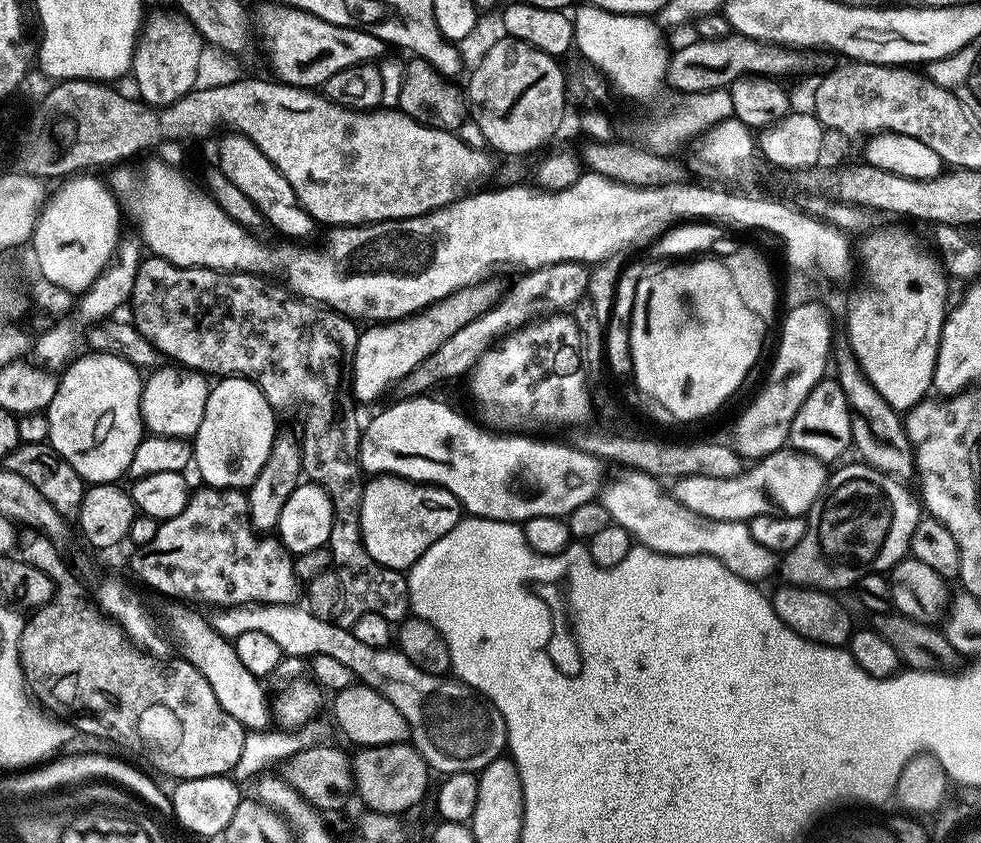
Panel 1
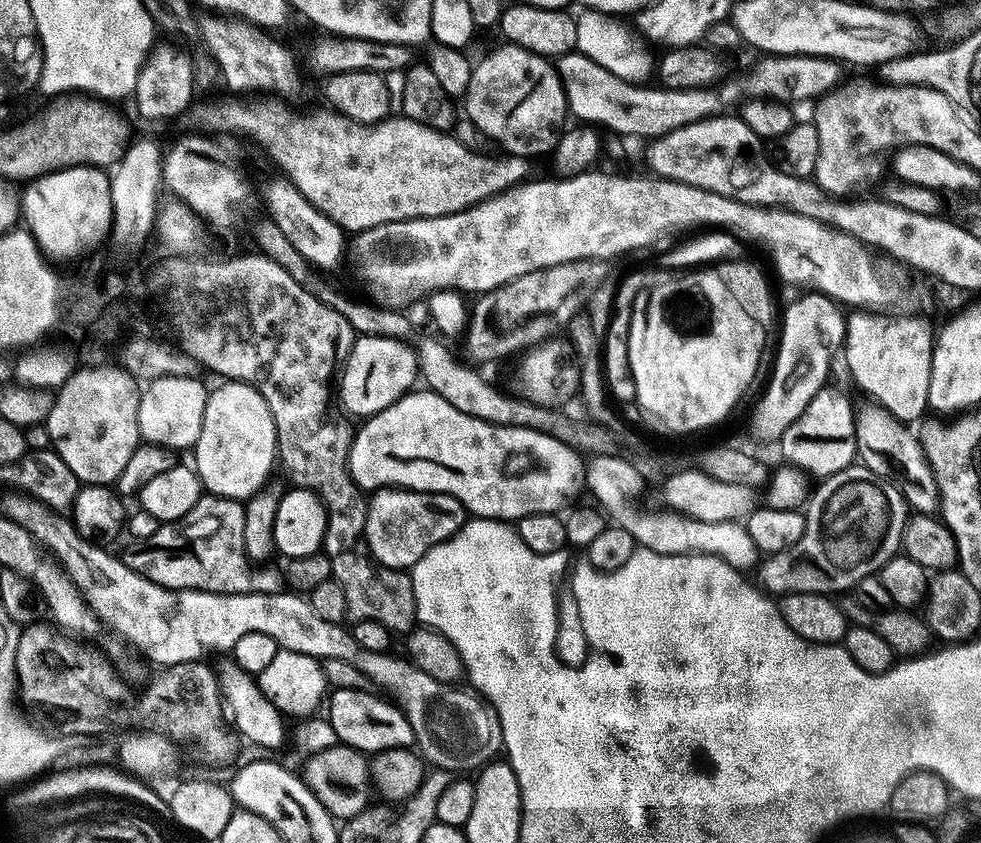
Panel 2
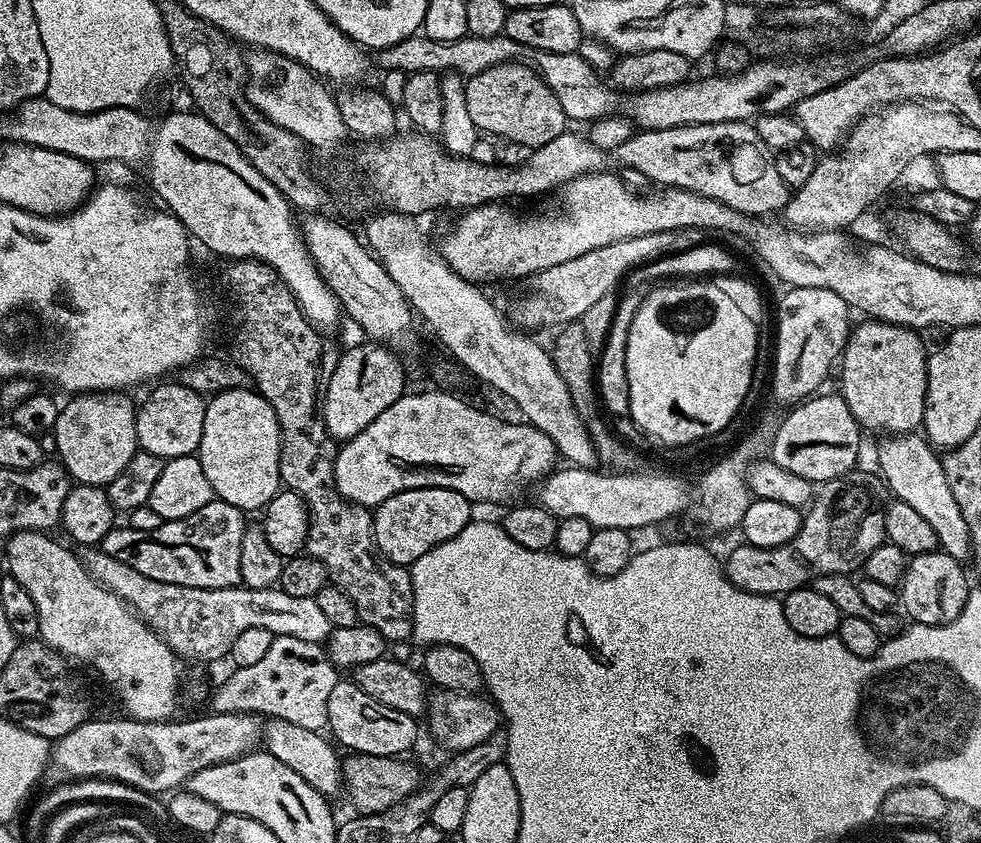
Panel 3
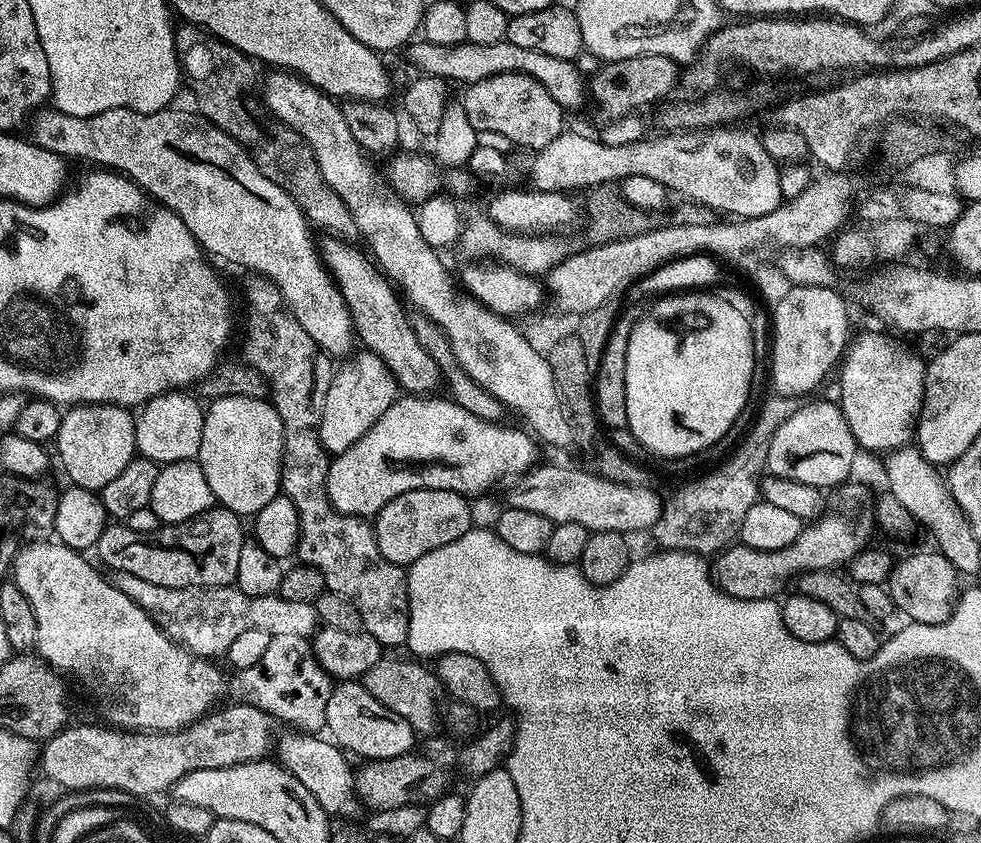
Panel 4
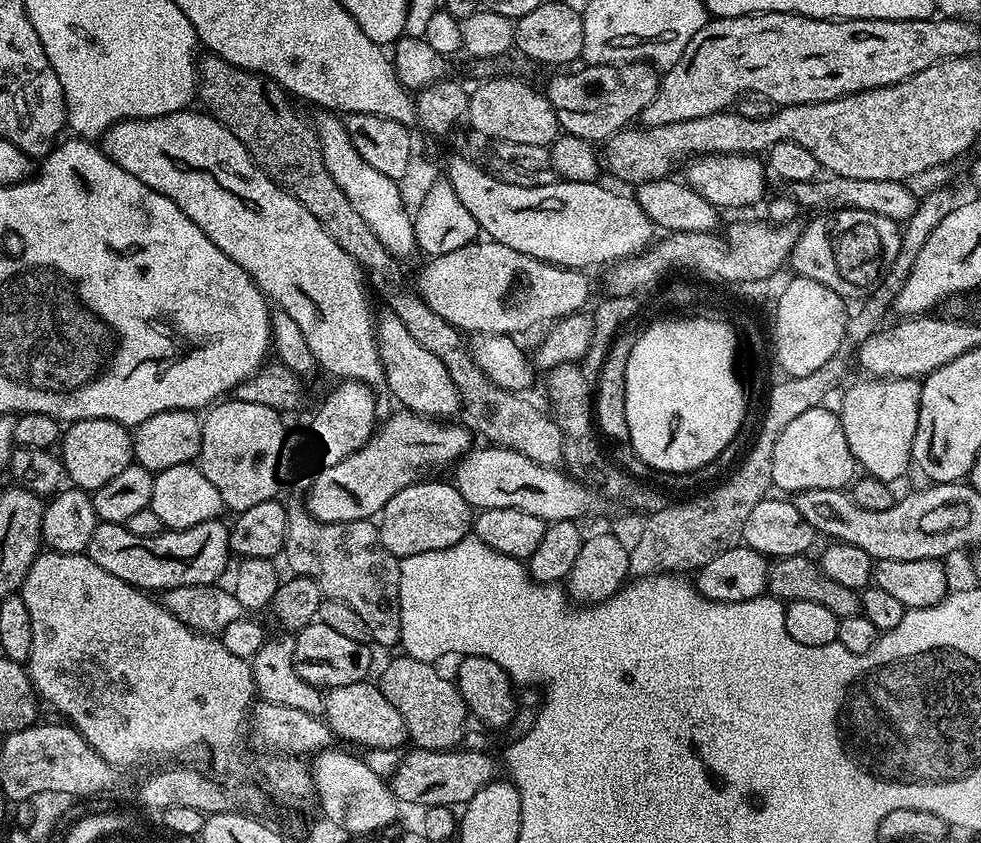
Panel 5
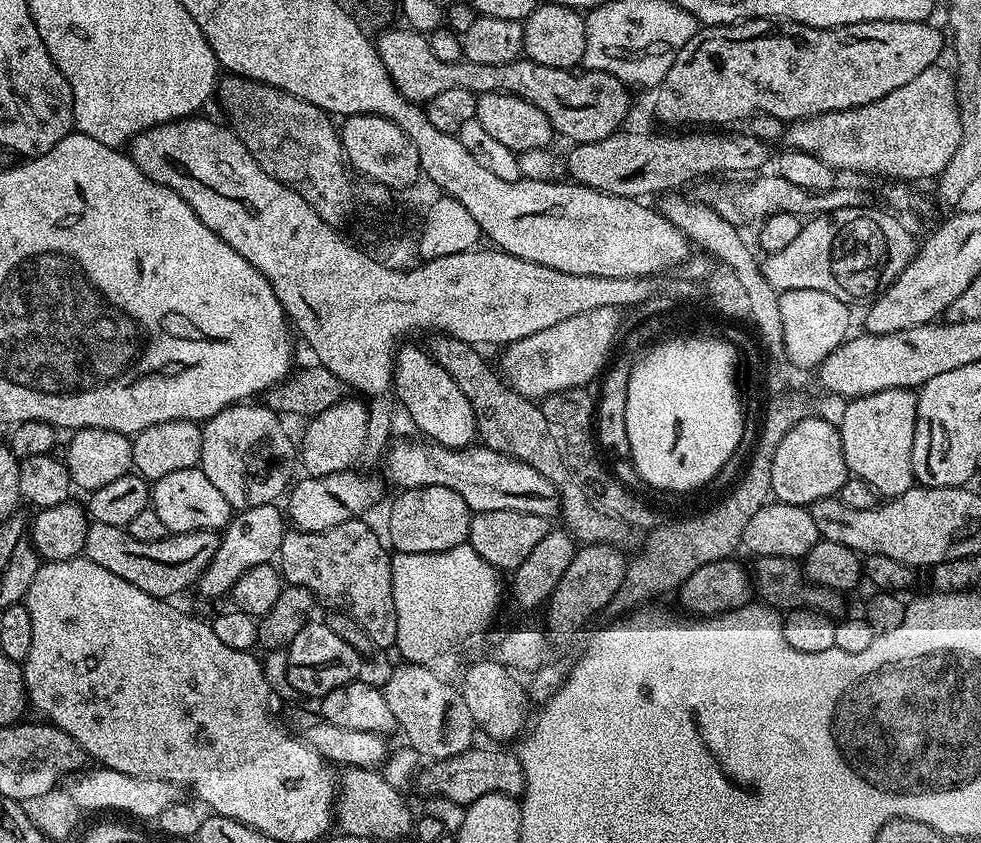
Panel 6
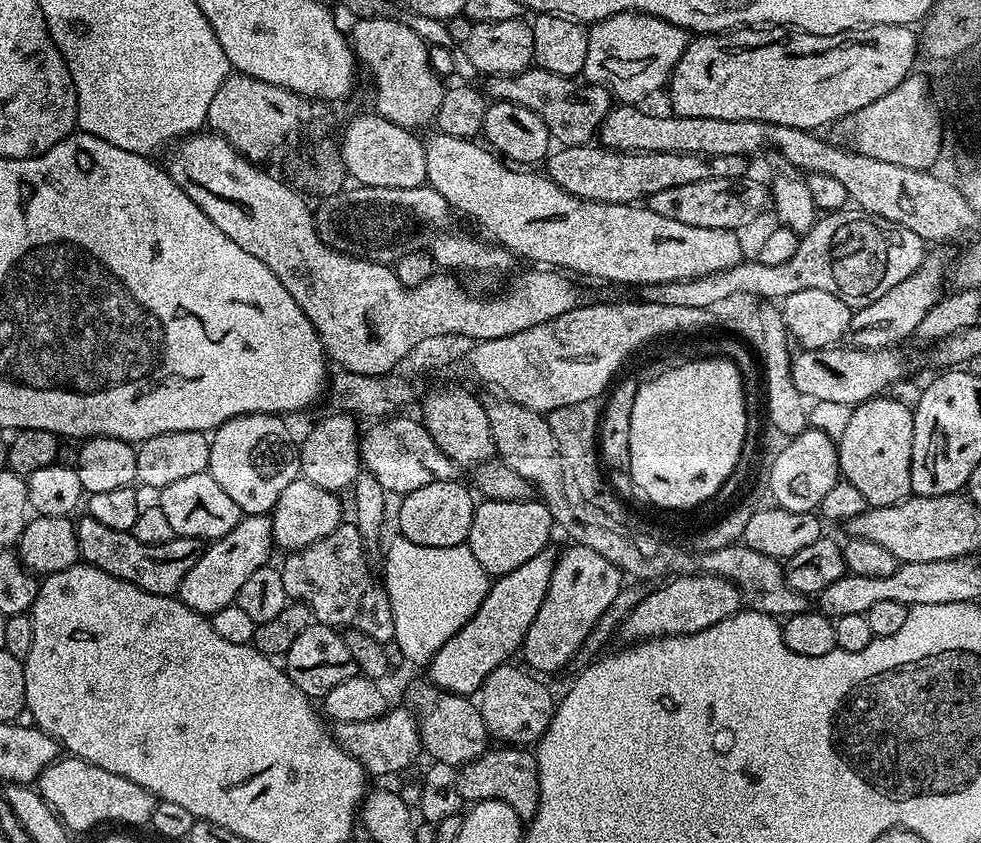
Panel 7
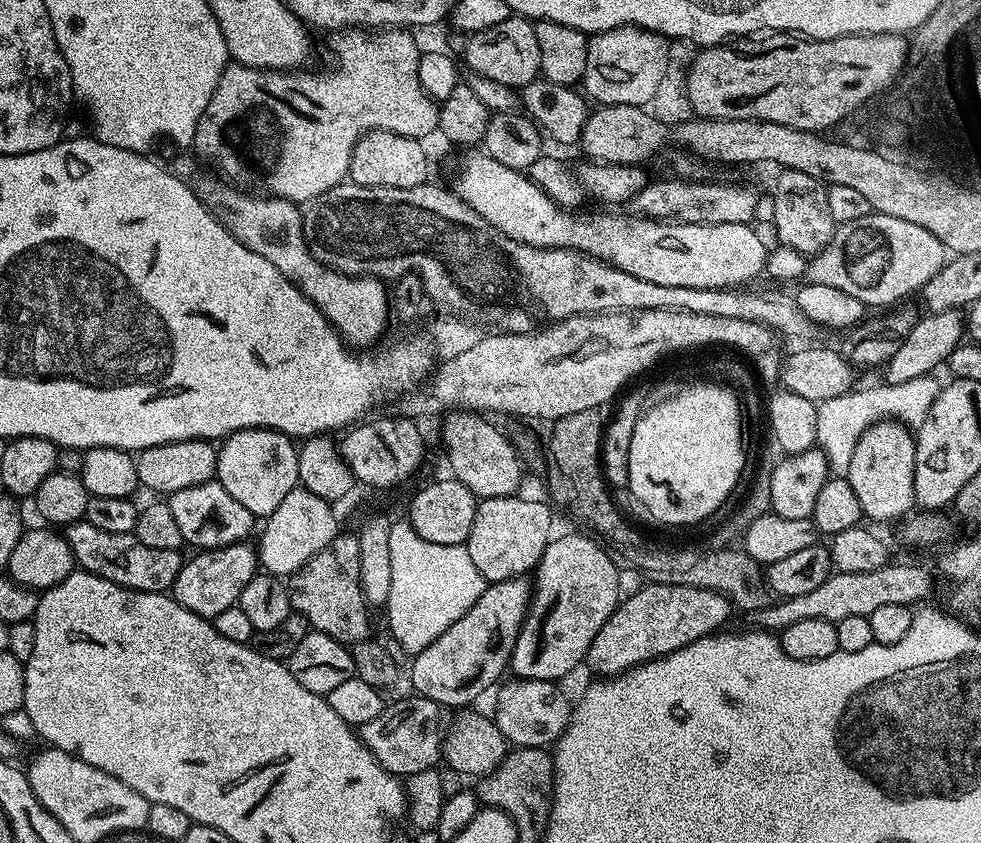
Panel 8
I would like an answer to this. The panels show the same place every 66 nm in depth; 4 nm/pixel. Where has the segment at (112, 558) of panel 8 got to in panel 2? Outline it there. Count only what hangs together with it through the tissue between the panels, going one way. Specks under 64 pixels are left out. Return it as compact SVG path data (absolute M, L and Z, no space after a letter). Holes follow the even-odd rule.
M204 494L194 510L177 520L161 523L150 538L128 542L119 557L130 570L167 588L193 588L214 594L281 591L282 576L277 569L275 572L268 568L272 566L264 566L261 572L254 572L250 568L242 542L243 529L244 504L241 501Z

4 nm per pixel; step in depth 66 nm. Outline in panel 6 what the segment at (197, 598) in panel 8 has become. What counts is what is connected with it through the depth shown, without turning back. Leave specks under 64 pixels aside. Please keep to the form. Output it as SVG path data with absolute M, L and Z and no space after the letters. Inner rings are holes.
M263 504L253 508L241 508L229 520L227 526L219 533L220 545L206 570L196 581L195 591L200 591L208 600L216 600L219 596L227 597L231 593L234 582L250 570L250 566L271 564L279 557L282 538L286 531L286 516L279 512L276 504Z

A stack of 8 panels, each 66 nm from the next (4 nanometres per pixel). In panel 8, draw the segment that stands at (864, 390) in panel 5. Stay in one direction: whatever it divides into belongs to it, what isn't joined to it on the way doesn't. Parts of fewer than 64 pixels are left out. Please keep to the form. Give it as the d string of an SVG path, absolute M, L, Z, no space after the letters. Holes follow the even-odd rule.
M880 420L864 431L862 438L858 438L858 446L854 446L854 458L850 458L846 478L850 486L854 486L858 506L862 506L867 519L877 520L880 524L887 520L900 522L913 511L916 504L915 465L916 438L909 425L899 420Z

